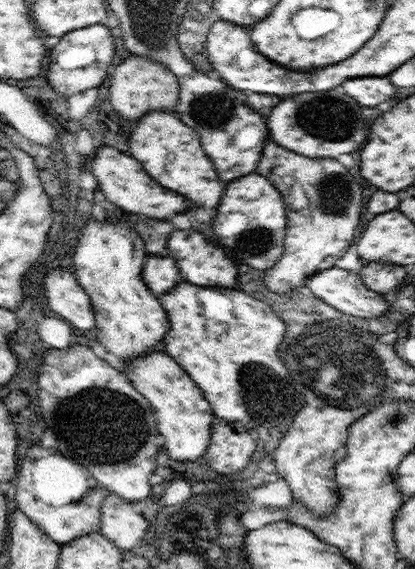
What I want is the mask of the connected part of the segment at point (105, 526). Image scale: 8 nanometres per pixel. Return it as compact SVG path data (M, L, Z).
M113 492L105 496L101 506L100 532L123 552L126 552L127 549L133 549L141 541L141 537L147 529L146 517L143 517L142 512L139 513L137 506L132 501Z

